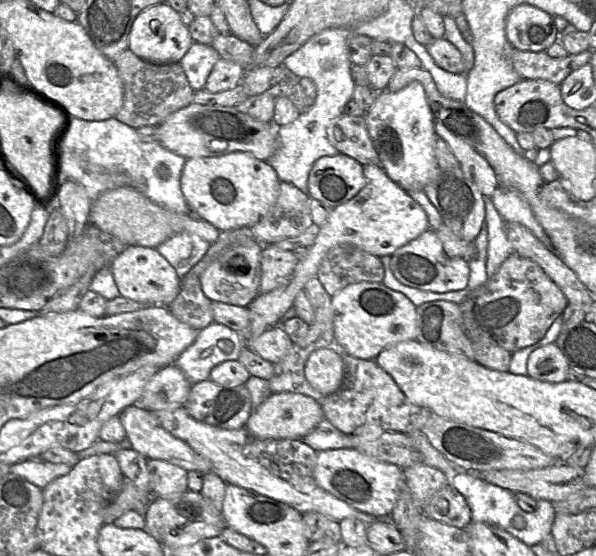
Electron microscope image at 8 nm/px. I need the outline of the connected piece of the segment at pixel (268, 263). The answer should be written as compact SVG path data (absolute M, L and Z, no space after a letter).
M267 244L261 255L261 282L259 294L268 293L287 284L299 259L292 251L278 249Z

